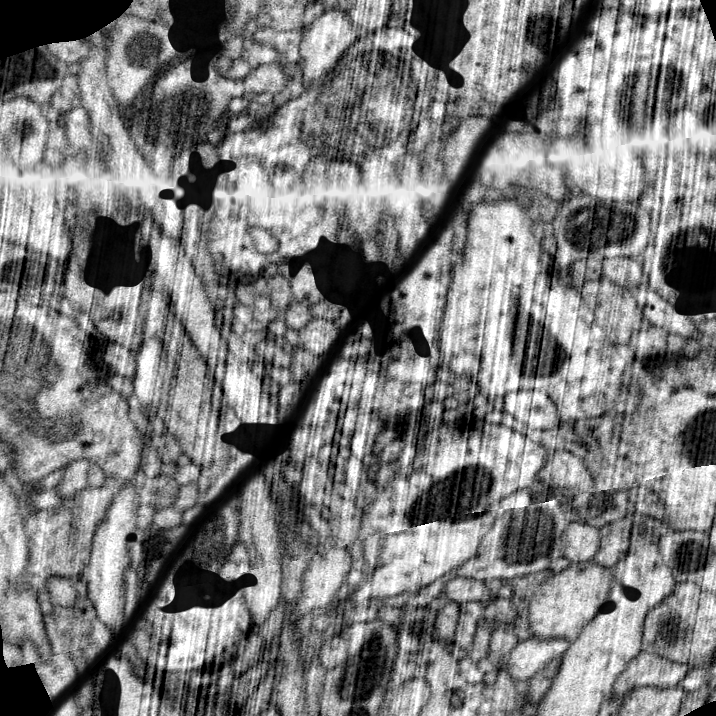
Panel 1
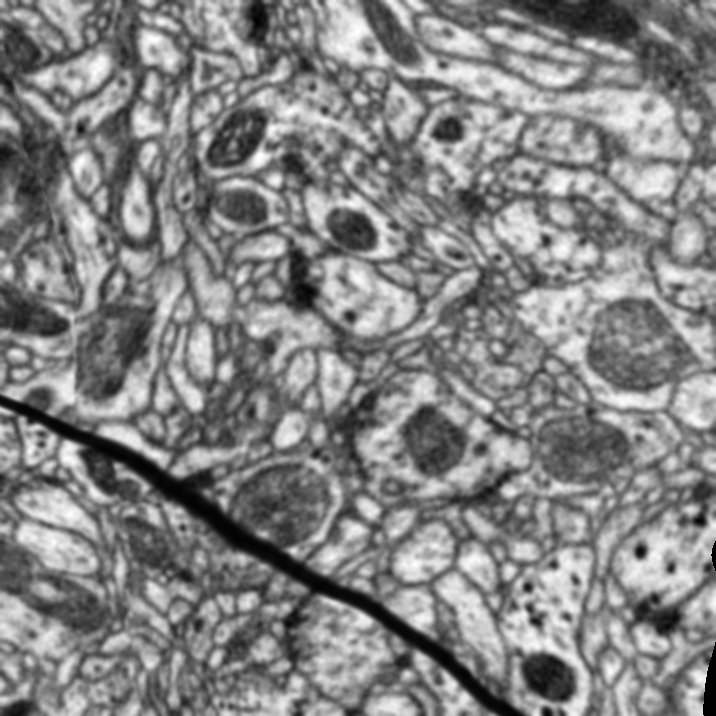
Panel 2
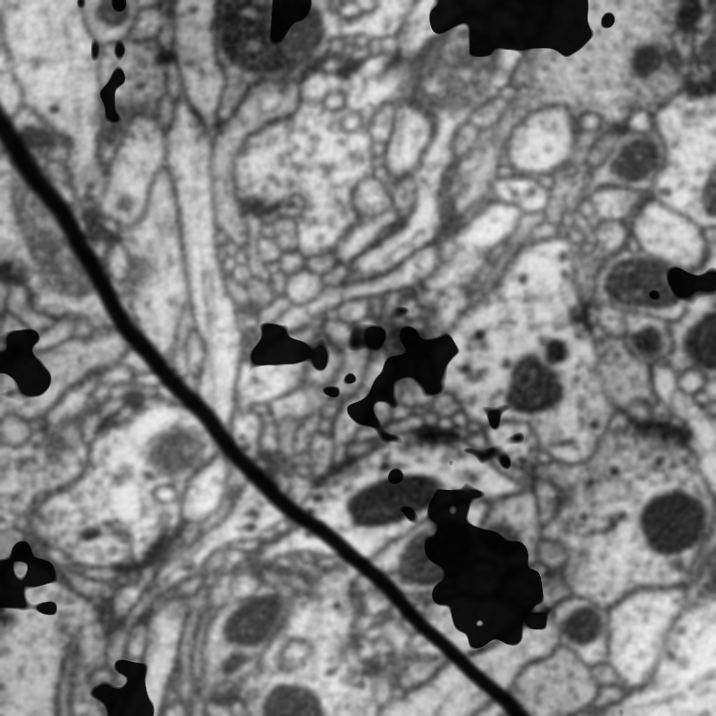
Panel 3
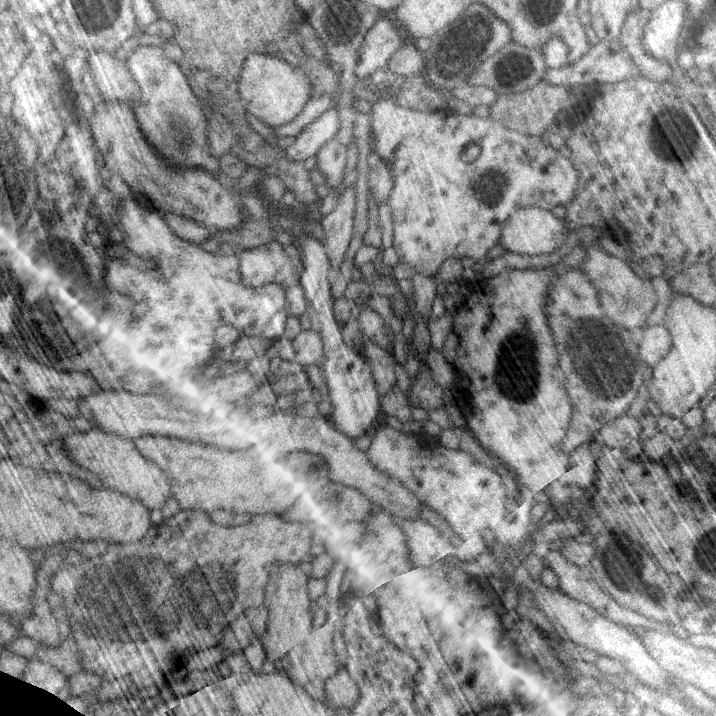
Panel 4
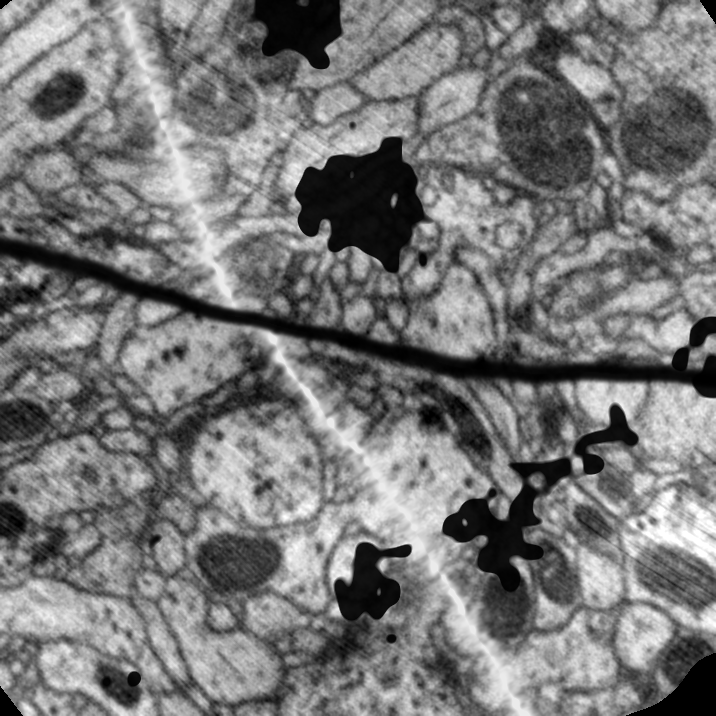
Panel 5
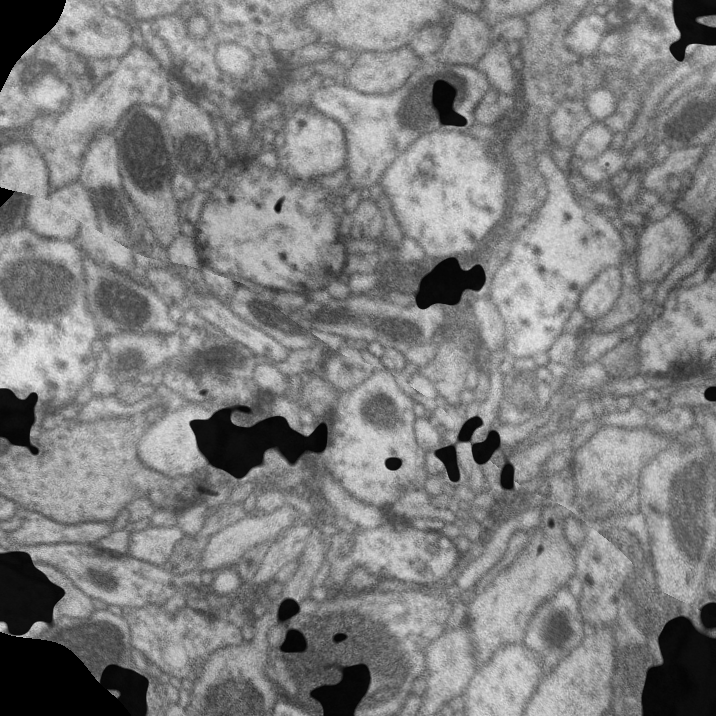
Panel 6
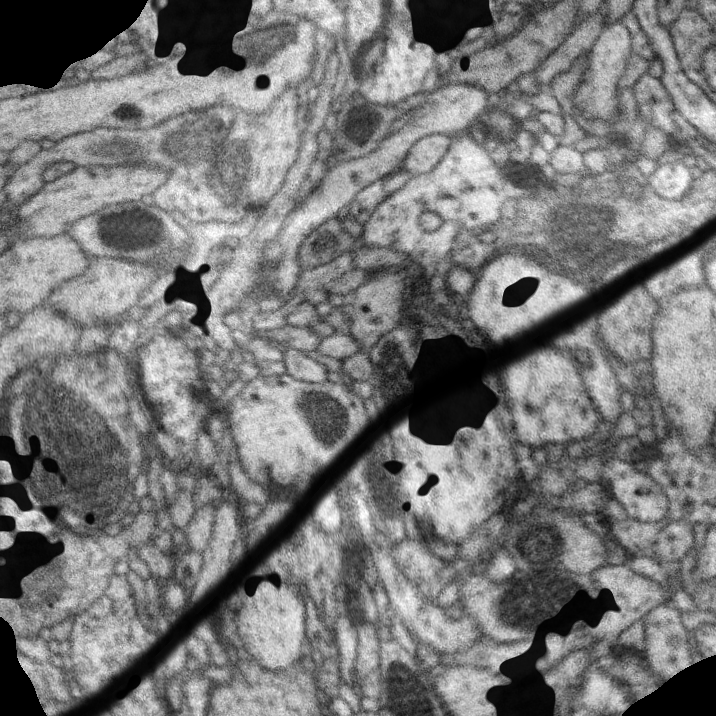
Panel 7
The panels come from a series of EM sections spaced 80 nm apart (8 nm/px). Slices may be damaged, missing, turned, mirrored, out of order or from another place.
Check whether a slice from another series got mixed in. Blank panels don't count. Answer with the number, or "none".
2

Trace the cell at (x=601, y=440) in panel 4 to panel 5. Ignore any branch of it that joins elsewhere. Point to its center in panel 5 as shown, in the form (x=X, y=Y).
(x=167, y=542)

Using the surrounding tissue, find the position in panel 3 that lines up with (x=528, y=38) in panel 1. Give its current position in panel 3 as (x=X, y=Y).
(x=625, y=52)

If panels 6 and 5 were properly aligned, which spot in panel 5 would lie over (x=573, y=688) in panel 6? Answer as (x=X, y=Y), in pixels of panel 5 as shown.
(x=344, y=47)

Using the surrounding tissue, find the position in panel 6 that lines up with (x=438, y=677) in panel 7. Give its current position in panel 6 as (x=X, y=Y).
(x=129, y=260)

